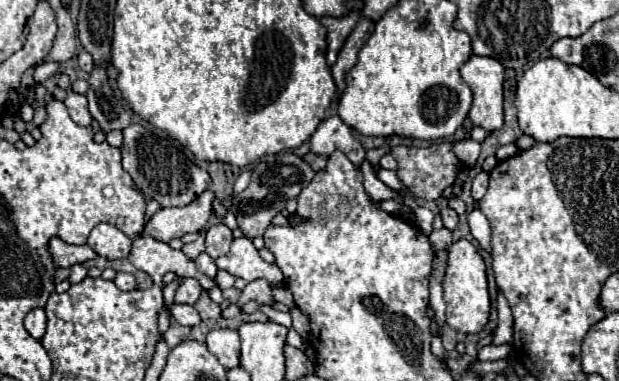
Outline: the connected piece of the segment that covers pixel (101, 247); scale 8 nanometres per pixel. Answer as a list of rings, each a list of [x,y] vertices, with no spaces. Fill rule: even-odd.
[[[98,224],[94,226],[94,230],[88,236],[86,242],[98,256],[104,256],[108,260],[116,260],[116,258],[124,258],[130,254],[132,248],[132,240],[118,230],[112,224]]]

